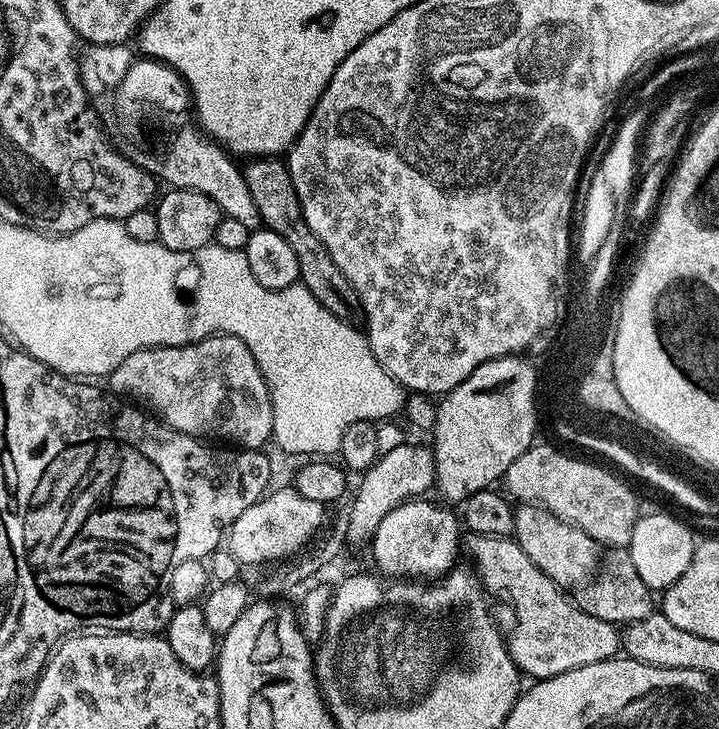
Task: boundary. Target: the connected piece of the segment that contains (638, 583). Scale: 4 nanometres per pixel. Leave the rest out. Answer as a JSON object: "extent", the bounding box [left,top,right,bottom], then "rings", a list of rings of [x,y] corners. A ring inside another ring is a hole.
{"extent":[513,505,656,626],"rings":[[[519,505],[515,509],[513,535],[516,543],[526,551],[526,556],[544,574],[562,590],[577,593],[574,595],[575,603],[591,617],[617,626],[627,626],[653,615],[656,608],[653,591],[638,574],[627,549],[613,549],[602,572],[592,580],[598,564],[600,546],[580,528],[560,520],[547,508],[541,508],[540,505]]]}

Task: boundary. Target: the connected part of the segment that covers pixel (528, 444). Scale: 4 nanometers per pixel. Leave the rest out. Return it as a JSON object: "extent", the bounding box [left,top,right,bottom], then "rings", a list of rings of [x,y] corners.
{"extent":[430,355,537,506],"rings":[[[523,355],[503,356],[486,362],[462,381],[457,388],[443,393],[436,405],[436,424],[430,429],[430,447],[434,454],[436,479],[434,492],[445,505],[460,506],[470,494],[492,488],[503,481],[512,463],[531,448],[536,436],[537,369],[524,361]]]}

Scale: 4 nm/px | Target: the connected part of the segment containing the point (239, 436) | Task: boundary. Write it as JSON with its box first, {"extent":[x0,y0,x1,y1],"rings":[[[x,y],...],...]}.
{"extent":[107,334,272,450],"rings":[[[208,334],[193,340],[196,340],[193,344],[185,342],[173,348],[143,348],[130,354],[126,362],[108,373],[107,387],[117,397],[132,402],[145,400],[159,419],[182,434],[197,438],[213,436],[216,439],[213,441],[227,442],[240,450],[263,449],[264,443],[272,440],[272,399],[262,370],[258,370],[258,362],[254,362],[254,354],[250,354],[246,342],[233,336]]]}

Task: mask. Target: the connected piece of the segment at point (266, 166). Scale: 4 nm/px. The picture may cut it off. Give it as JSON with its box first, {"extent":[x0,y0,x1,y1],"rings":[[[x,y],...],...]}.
{"extent":[242,158,364,325],"rings":[[[252,158],[243,165],[242,171],[250,195],[254,198],[254,206],[258,208],[258,214],[263,220],[263,227],[282,234],[282,238],[290,242],[294,254],[298,254],[299,283],[304,284],[306,290],[310,290],[310,294],[314,294],[314,298],[318,298],[318,302],[322,302],[322,306],[330,310],[330,314],[342,318],[347,324],[359,325],[363,321],[364,311],[358,294],[350,278],[346,278],[346,274],[342,274],[342,270],[334,266],[334,258],[330,258],[330,252],[326,250],[326,246],[322,246],[318,234],[314,234],[314,230],[310,230],[310,226],[304,220],[302,206],[298,202],[298,194],[294,190],[287,163],[280,158]]]}

